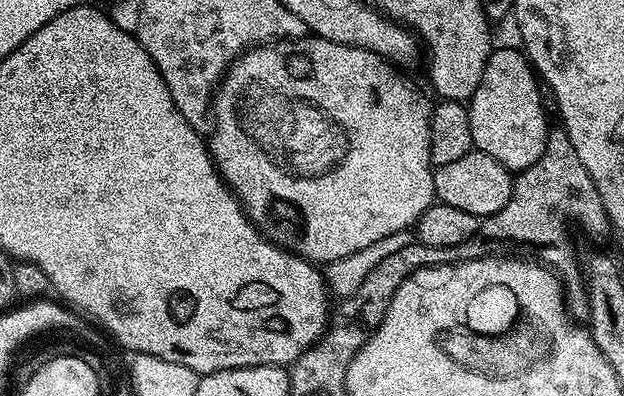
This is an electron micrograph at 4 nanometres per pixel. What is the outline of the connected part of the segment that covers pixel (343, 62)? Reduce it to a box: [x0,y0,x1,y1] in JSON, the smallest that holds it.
[210,37,436,265]

